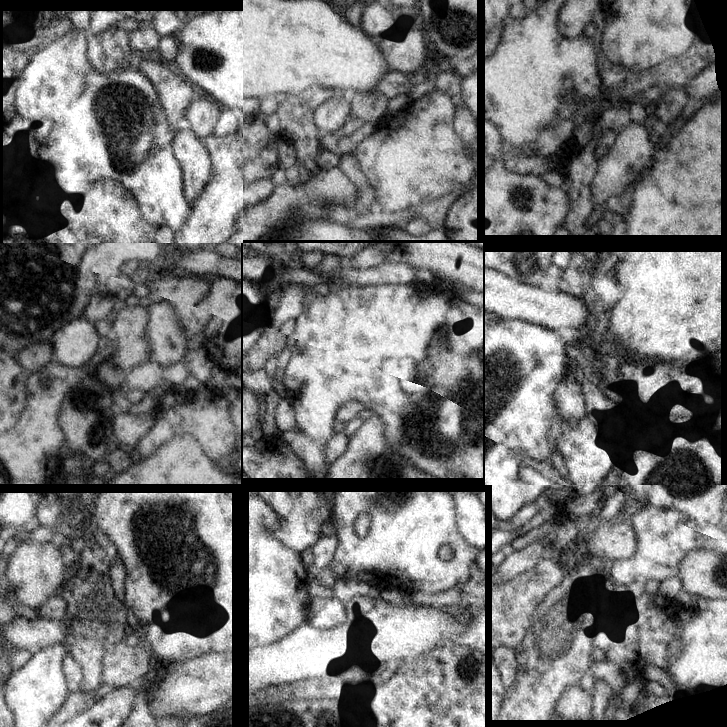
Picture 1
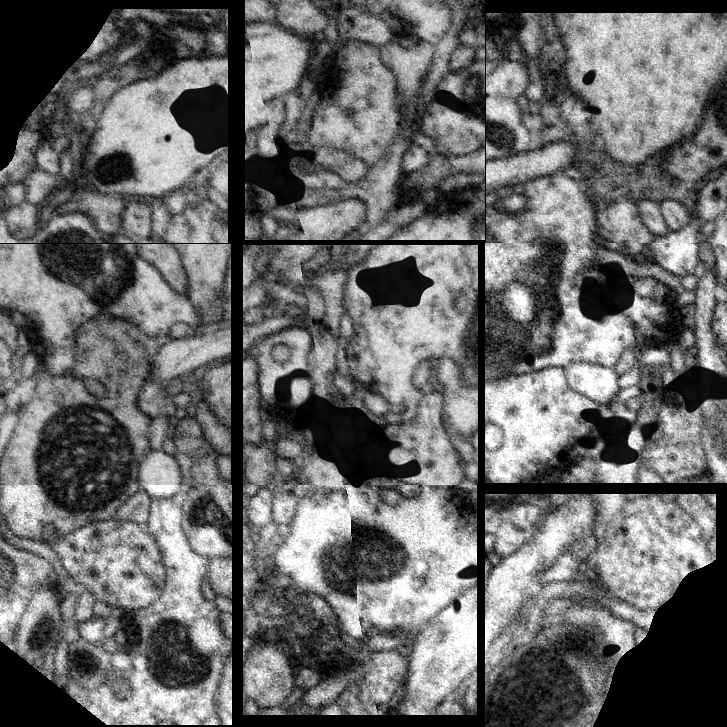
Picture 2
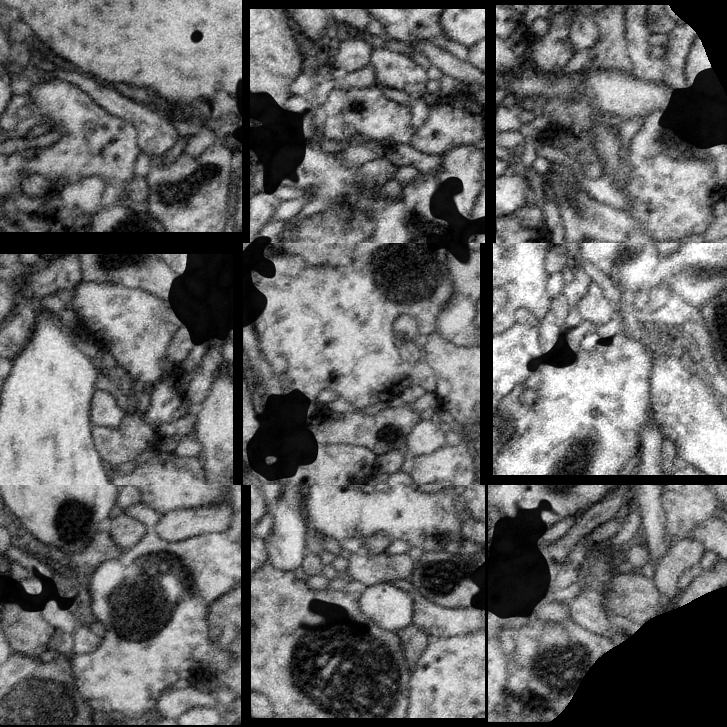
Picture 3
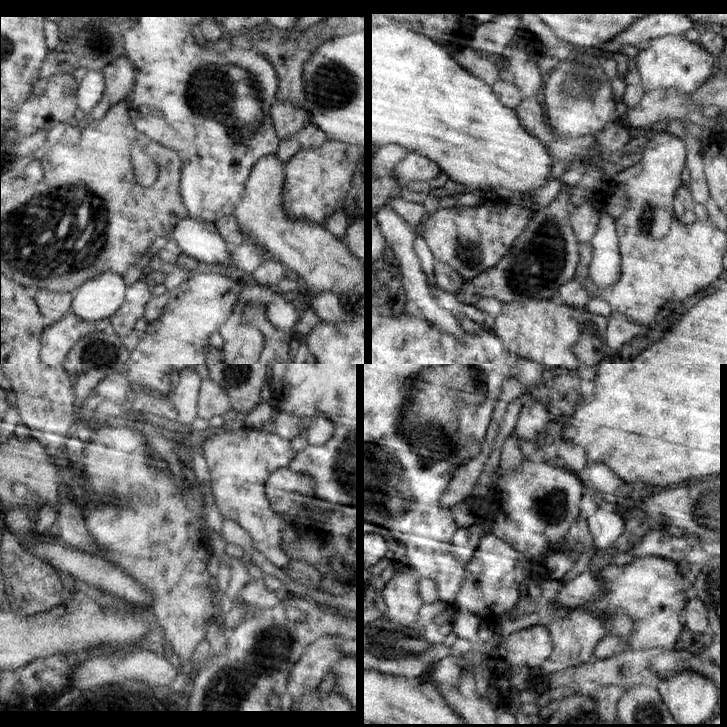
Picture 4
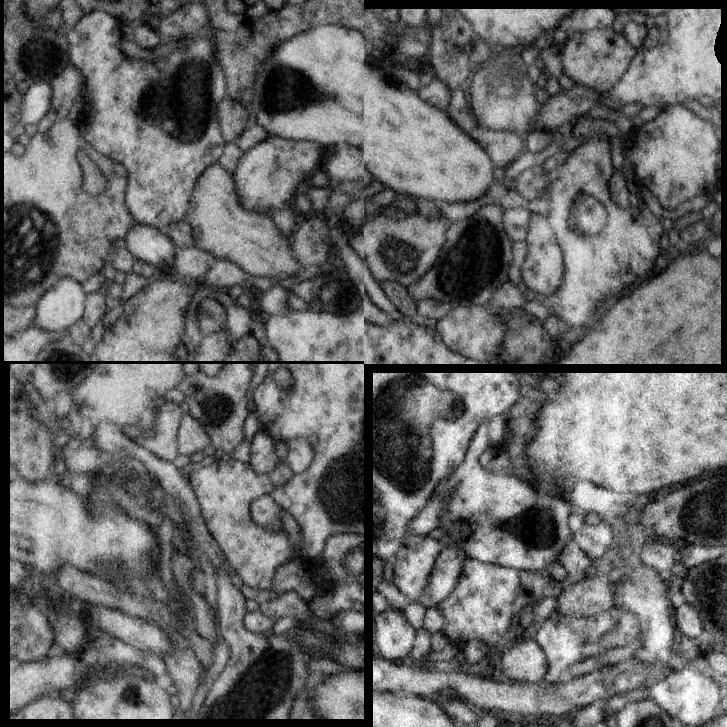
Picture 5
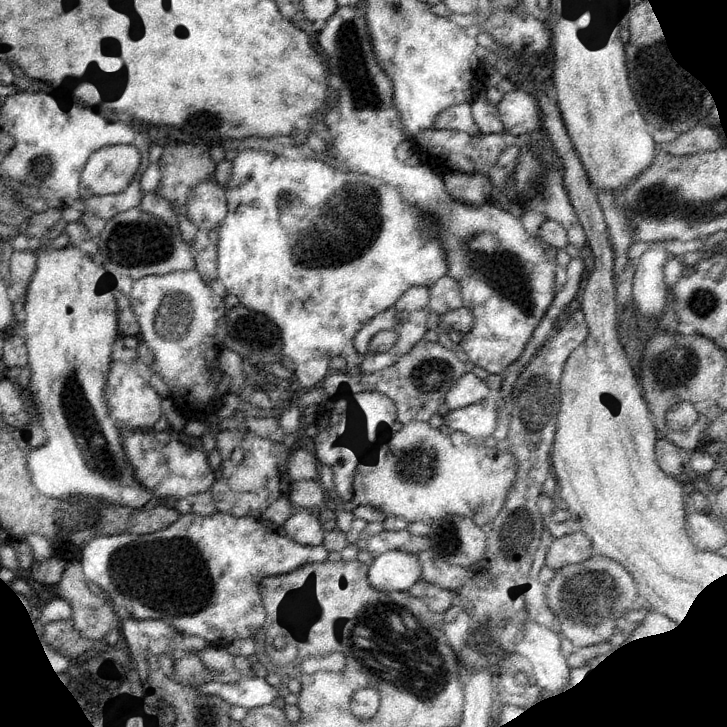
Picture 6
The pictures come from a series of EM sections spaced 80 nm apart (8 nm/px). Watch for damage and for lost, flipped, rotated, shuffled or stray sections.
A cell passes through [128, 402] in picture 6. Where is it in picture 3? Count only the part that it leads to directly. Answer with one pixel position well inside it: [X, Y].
[104, 409]

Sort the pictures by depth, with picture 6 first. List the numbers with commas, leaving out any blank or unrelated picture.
6, 5, 4, 3, 2, 1

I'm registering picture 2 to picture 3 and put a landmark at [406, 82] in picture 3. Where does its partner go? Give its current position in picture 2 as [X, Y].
[673, 258]

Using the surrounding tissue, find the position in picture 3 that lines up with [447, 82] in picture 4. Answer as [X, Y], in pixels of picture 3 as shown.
[15, 428]

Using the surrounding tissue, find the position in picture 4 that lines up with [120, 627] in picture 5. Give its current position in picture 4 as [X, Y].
[125, 587]

